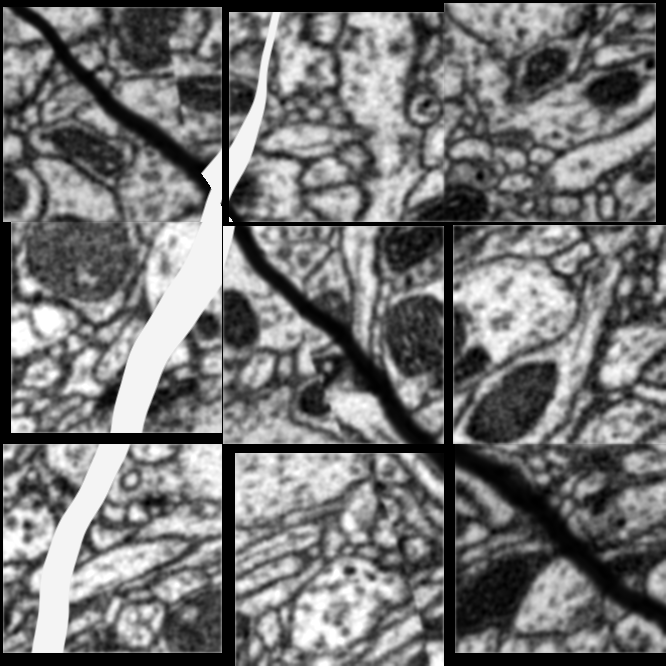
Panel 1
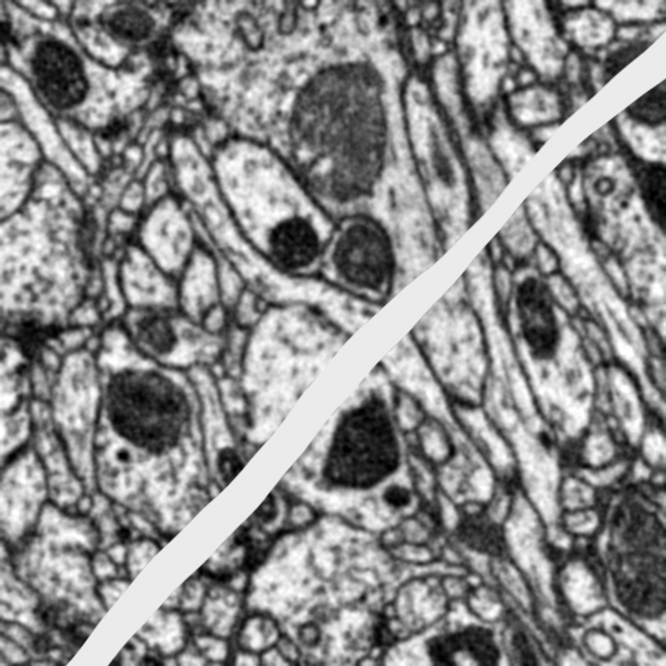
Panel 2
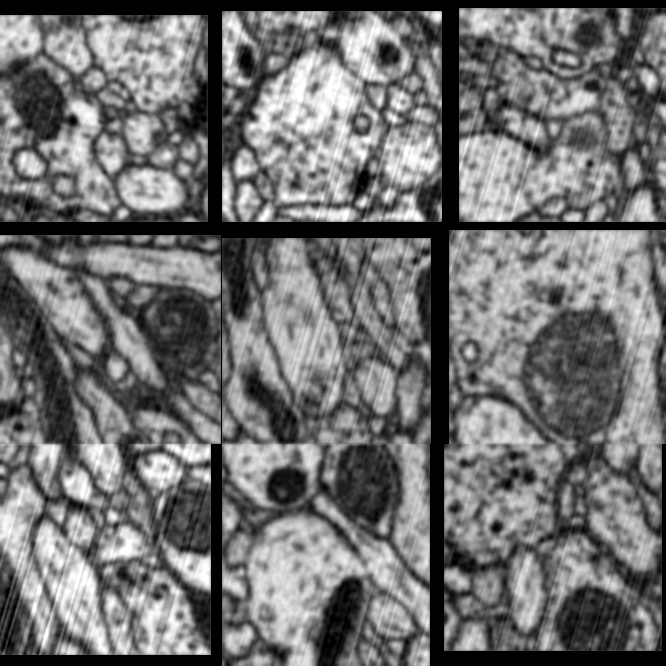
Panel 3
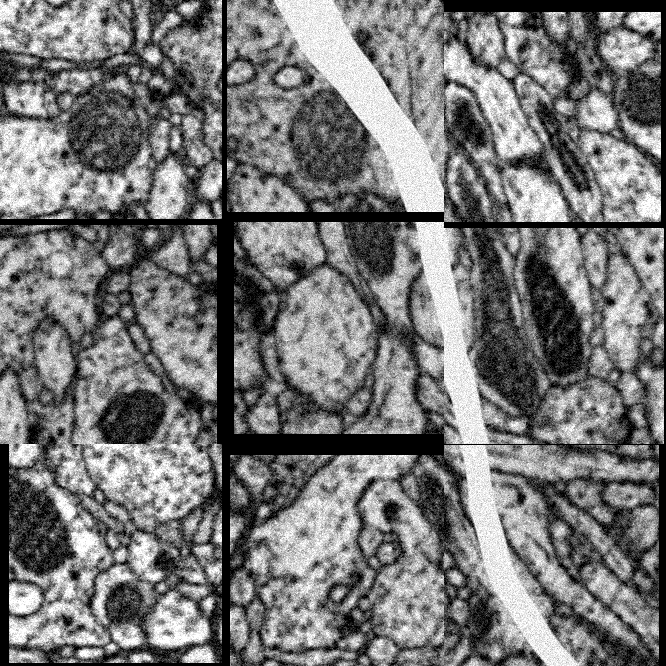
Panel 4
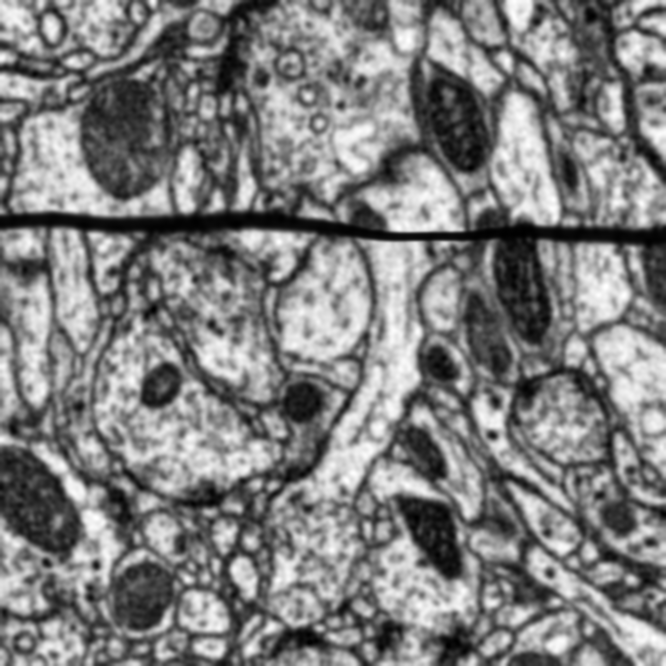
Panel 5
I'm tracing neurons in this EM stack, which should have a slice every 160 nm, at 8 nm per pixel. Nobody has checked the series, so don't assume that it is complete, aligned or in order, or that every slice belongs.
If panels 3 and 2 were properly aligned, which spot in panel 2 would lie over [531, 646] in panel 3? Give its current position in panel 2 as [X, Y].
[81, 429]

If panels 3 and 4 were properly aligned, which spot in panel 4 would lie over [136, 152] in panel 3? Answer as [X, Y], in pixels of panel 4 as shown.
[137, 586]

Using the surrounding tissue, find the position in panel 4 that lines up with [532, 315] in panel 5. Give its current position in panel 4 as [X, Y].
[552, 323]

